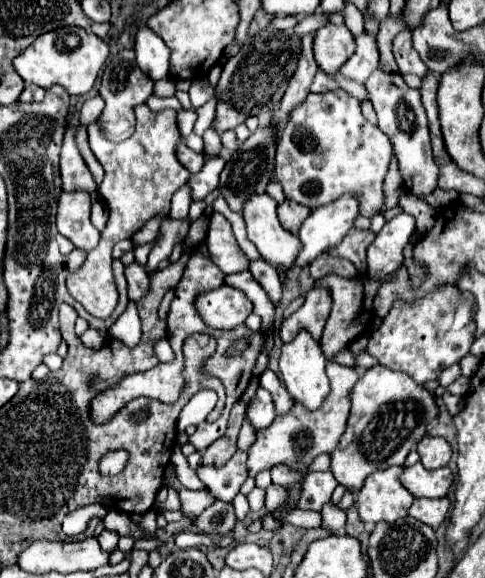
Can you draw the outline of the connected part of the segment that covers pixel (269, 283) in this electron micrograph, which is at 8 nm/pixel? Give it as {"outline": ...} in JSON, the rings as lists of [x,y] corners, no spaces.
{"outline":[[[263,258],[251,260],[249,270],[255,276],[255,280],[267,290],[269,298],[273,300],[273,304],[279,304],[279,300],[281,300],[281,278],[279,278],[279,272],[273,270],[273,266],[267,264]]]}

